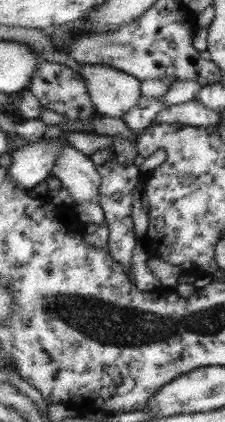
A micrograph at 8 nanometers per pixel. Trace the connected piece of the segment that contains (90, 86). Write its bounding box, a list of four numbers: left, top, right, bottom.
[78,66,140,118]

